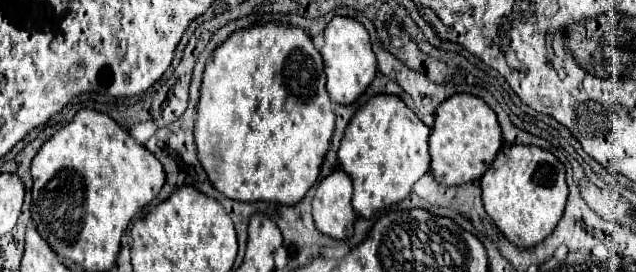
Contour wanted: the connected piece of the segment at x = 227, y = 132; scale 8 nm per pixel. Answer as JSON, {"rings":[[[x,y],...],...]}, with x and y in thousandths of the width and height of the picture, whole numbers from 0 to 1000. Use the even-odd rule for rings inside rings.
{"rings":[[[434,85],[403,92],[393,107],[371,114],[336,188],[333,224],[324,239],[318,320],[314,320],[311,438],[305,460],[305,511],[311,533],[311,585],[321,614],[330,673],[346,710],[352,710],[355,724],[362,724],[368,739],[425,739],[425,746],[440,746],[440,754],[465,754],[481,717],[481,702],[494,680],[494,665],[500,658],[506,592],[509,592],[513,555],[519,540],[522,489],[525,489],[525,408],[522,408],[522,371],[513,342],[513,276],[509,276],[506,202],[494,173],[491,143],[478,121],[478,107],[453,99],[453,92],[434,92]]]}

